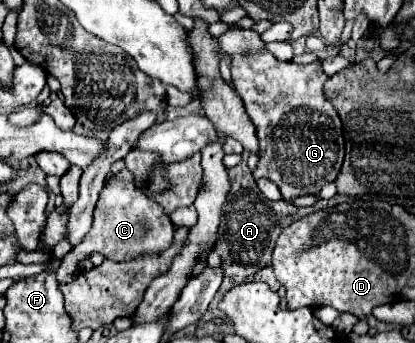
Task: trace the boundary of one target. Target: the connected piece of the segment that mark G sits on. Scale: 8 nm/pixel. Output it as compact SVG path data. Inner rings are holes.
M234 28L218 36L218 42L220 54L232 56L232 84L244 100L246 112L260 138L260 162L254 178L270 178L286 200L316 194L334 182L344 160L344 136L342 122L322 92L328 76L320 62L280 62L264 50L254 30ZM242 52L250 52L250 56L244 58Z

